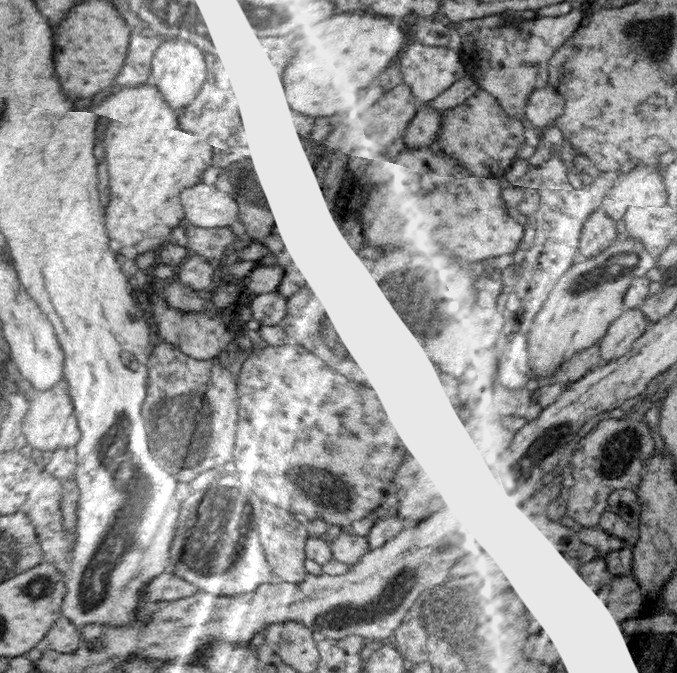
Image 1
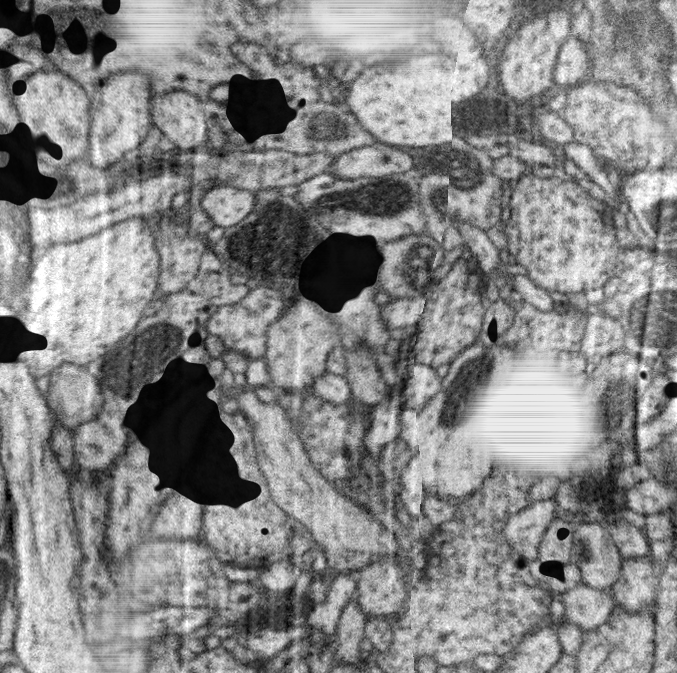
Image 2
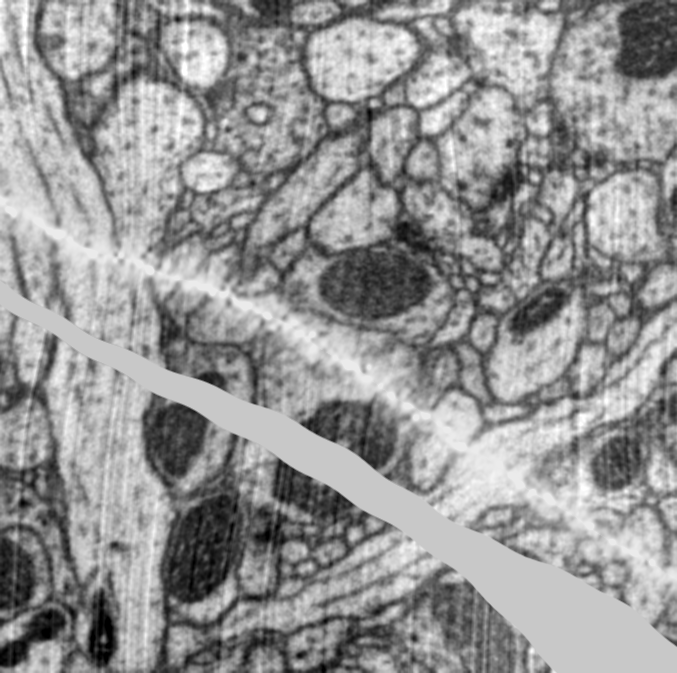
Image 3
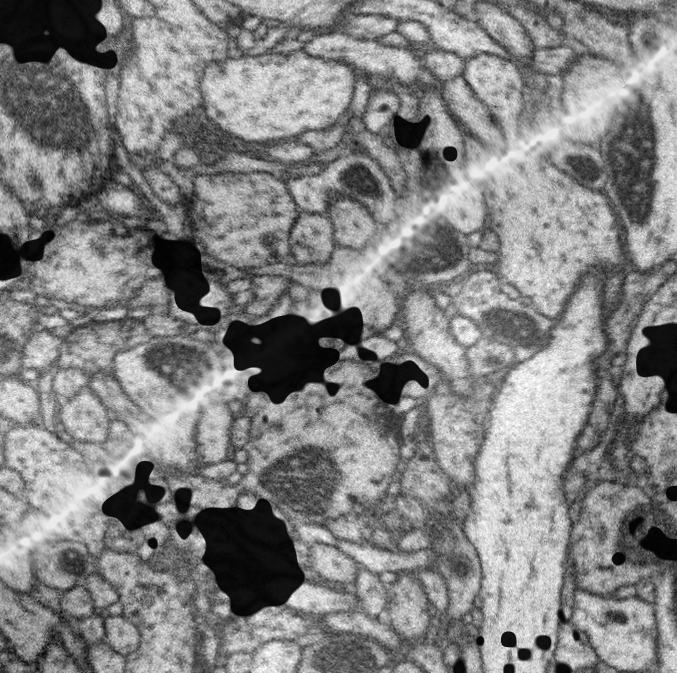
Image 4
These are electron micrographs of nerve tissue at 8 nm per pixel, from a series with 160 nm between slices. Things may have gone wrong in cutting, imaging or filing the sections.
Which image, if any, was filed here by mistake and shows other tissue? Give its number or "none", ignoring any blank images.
none

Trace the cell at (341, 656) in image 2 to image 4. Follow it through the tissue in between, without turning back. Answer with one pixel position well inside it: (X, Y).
(330, 563)

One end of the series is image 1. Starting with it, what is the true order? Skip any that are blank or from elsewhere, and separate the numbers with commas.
1, 3, 4, 2

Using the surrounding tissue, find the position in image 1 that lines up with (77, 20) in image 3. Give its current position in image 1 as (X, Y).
(82, 57)

